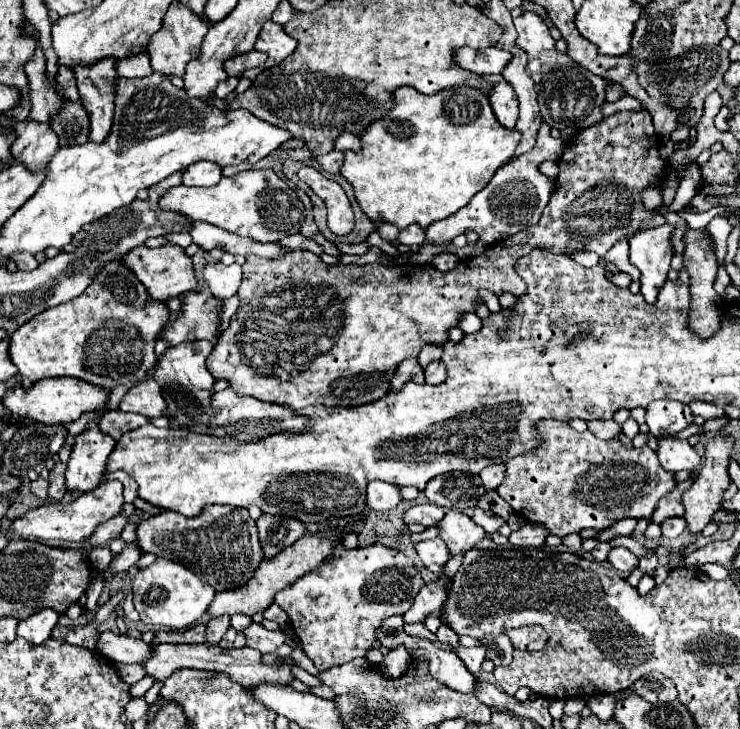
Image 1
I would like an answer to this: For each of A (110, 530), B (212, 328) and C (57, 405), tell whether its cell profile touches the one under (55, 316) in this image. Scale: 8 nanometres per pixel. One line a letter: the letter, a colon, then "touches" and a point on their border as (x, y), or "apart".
A: apart
B: touches (163, 329)
C: touches (65, 376)

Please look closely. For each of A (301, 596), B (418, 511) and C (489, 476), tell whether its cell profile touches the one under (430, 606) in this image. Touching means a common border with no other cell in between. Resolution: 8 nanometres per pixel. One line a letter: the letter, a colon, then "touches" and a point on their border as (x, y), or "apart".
A: touches (413, 600)
B: apart
C: apart

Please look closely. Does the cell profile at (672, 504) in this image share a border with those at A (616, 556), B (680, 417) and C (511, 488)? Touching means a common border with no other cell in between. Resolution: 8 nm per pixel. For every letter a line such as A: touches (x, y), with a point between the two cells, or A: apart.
A: apart
B: apart
C: touches (661, 498)

